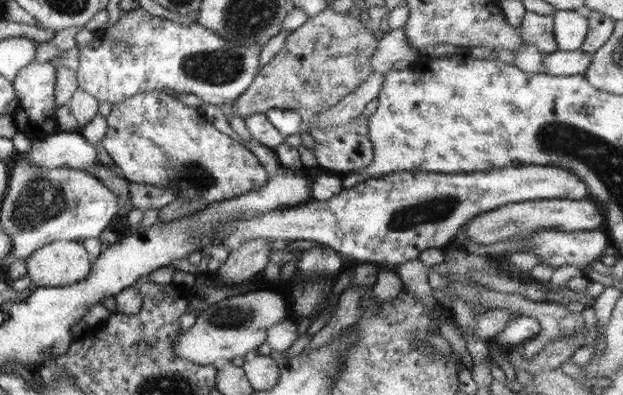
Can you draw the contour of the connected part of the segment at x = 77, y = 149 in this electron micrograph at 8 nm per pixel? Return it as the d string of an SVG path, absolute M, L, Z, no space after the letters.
M57 131L32 142L28 154L20 156L39 168L70 168L90 172L99 163L96 146L82 133Z

